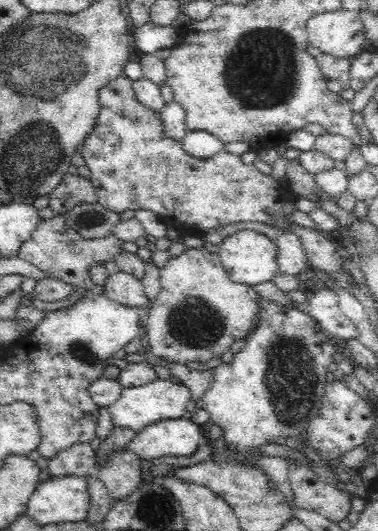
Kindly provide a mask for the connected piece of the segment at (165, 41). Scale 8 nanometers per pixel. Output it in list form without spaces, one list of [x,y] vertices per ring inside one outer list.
[[[147,22],[142,28],[132,30],[134,40],[139,48],[146,54],[153,54],[157,49],[172,48],[177,45],[177,30],[172,26],[155,26]]]

